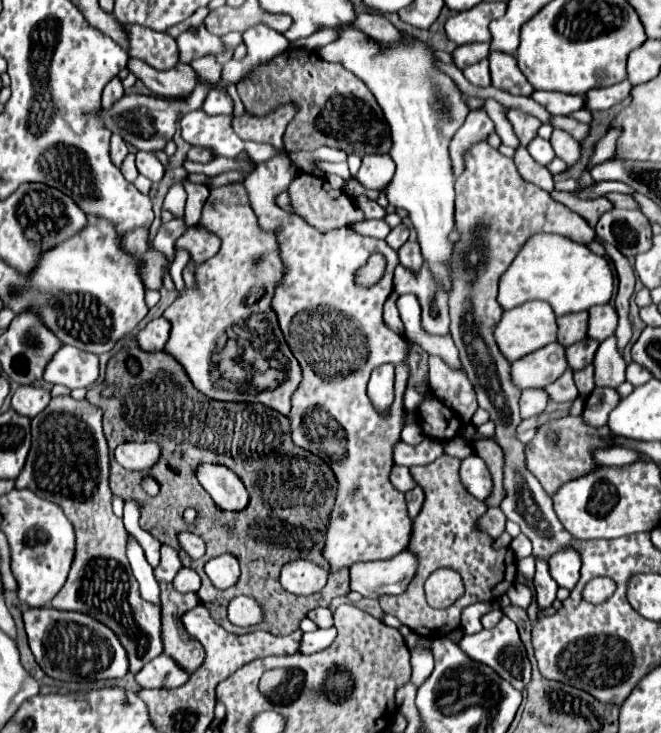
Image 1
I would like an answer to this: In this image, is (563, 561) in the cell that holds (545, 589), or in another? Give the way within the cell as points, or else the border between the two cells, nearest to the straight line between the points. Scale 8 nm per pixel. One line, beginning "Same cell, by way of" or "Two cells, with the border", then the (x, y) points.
Two cells, with the border (547, 561), (549, 575), (552, 576), (552, 578), (556, 581), (556, 584), (559, 586), (559, 588)

